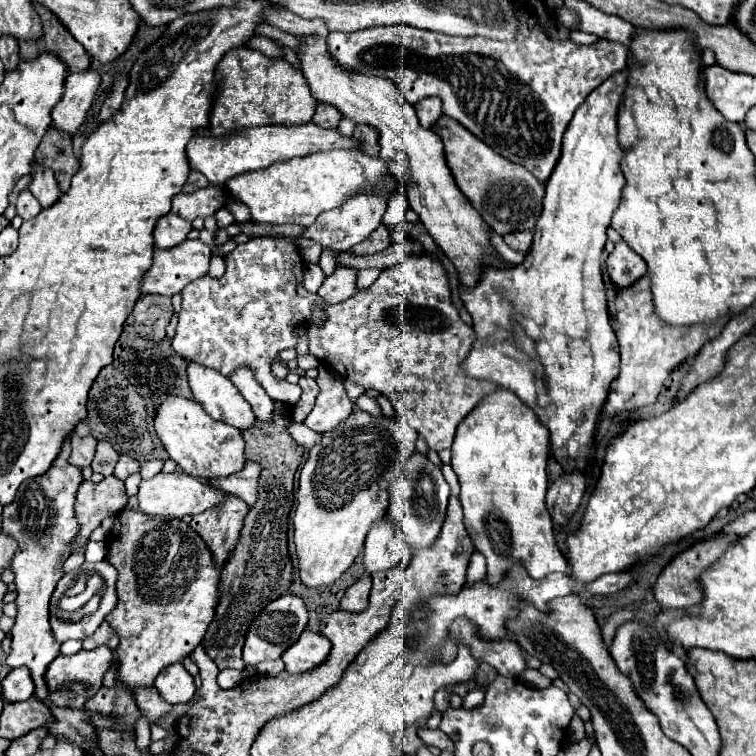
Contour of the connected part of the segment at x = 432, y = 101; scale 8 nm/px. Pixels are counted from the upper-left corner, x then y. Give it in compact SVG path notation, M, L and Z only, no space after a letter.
M431 96L431 98L425 98L425 100L417 102L415 110L417 110L417 116L421 120L421 126L425 126L425 128L433 126L437 122L437 118L443 114L441 100L437 96Z

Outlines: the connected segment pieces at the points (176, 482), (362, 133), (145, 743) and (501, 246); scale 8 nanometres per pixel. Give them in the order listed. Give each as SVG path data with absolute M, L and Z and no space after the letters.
M159 472L151 480L143 480L139 488L139 510L149 516L165 516L165 518L183 518L183 516L195 516L199 512L205 512L209 508L215 508L227 500L229 494L221 488L213 488L211 484L205 484L185 472L173 472L163 474Z
M357 124L353 136L355 136L355 140L363 142L363 146L359 146L361 152L367 152L371 156L379 154L379 144L377 144L379 134L377 134L377 130L373 126L369 126L369 124Z
M141 714L139 716L139 722L137 722L139 726L137 726L137 732L135 732L135 736L137 736L137 748L139 750L147 750L149 748L149 744L151 744L151 732L149 732L149 722L147 722L147 718Z
M491 232L491 244L497 248L497 252L509 262L509 264L513 264L513 266L517 266L517 264L521 264L523 262L523 258L525 258L525 254L521 254L521 252L513 252L505 242L503 242L503 238L501 236L497 236L495 232Z

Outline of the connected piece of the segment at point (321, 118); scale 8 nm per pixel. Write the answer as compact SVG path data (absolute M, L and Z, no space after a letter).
M317 104L317 110L315 110L315 116L313 116L313 122L319 124L321 128L337 128L341 120L341 112L335 108L335 106L329 106L329 104Z

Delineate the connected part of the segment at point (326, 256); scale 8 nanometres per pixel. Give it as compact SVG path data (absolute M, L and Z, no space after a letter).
M325 248L325 250L323 250L319 266L321 266L321 270L325 272L325 276L331 276L331 274L335 272L335 266L337 266L337 262L335 262L335 256L333 256L333 252L331 252L329 248Z

